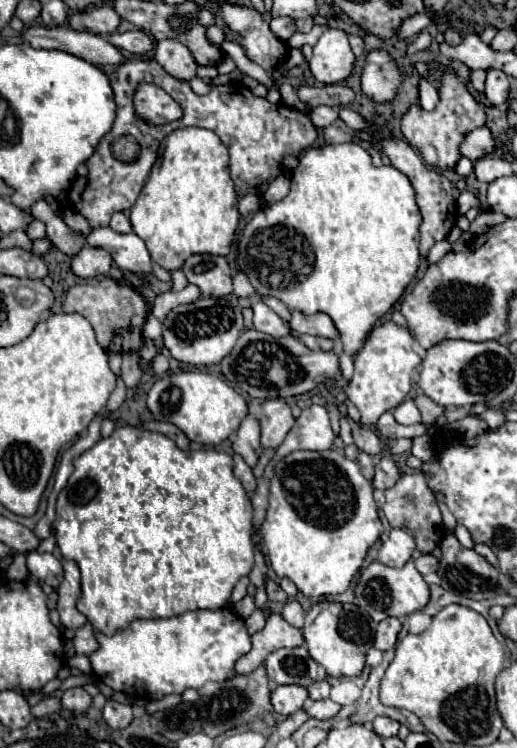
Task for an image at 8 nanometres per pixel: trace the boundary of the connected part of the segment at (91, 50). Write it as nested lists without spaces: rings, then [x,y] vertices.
[[[58,26],[58,28],[26,28],[22,32],[24,40],[34,48],[44,50],[62,50],[68,54],[74,54],[90,64],[124,64],[128,62],[122,52],[108,44],[104,38],[88,32],[74,32],[70,28]]]

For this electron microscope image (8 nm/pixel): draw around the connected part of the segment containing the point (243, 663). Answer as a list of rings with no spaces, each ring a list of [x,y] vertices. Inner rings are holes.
[[[270,614],[264,630],[252,636],[252,648],[248,654],[240,656],[234,664],[236,674],[248,674],[254,668],[262,666],[266,656],[278,648],[296,648],[304,644],[302,630],[290,626],[280,614]]]

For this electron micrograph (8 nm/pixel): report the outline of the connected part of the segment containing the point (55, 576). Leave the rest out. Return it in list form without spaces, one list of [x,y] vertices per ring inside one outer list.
[[[36,550],[28,552],[28,572],[52,588],[58,588],[64,576],[62,562],[54,554],[40,554]]]

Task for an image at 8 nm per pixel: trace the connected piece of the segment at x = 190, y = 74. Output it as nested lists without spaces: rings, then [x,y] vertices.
[[[160,40],[156,44],[154,60],[176,80],[192,80],[196,76],[196,60],[186,46],[176,40]]]

